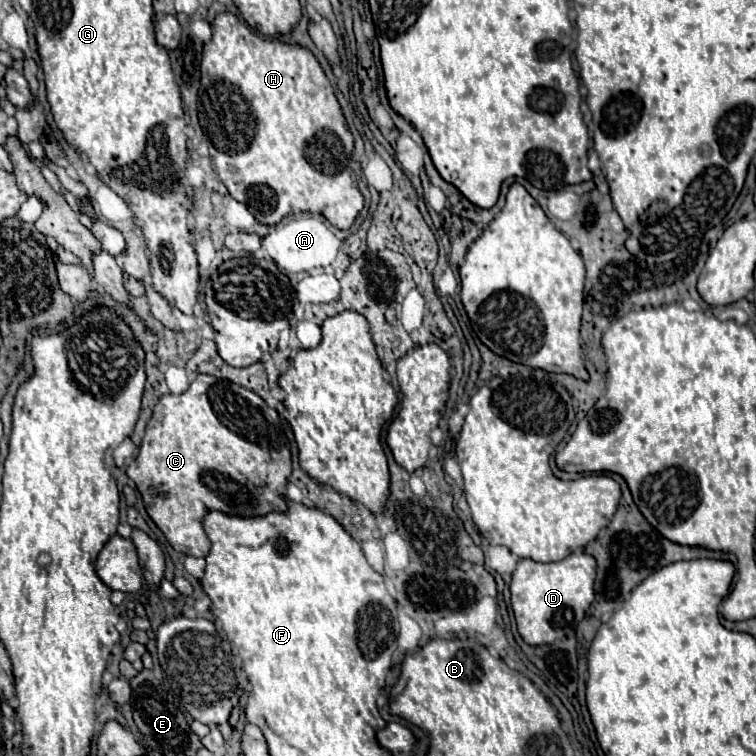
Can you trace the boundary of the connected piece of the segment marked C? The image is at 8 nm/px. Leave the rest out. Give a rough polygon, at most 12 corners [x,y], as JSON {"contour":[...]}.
{"contour":[[252,390],[158,400],[126,474],[170,546],[208,510],[286,510],[290,446]]}

